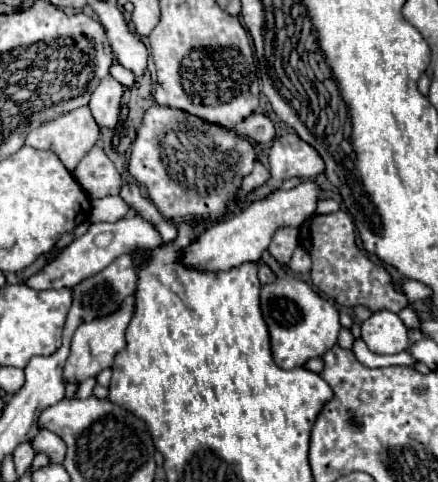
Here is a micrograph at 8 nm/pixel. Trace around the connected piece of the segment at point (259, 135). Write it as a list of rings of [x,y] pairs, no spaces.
[[[252,113],[234,127],[234,133],[256,143],[270,143],[276,135],[272,121],[262,113]]]

